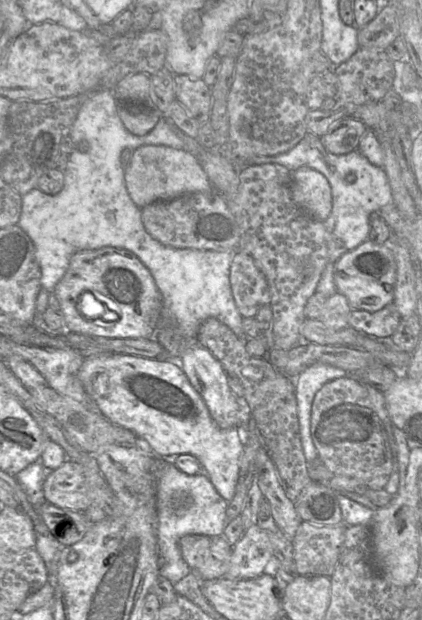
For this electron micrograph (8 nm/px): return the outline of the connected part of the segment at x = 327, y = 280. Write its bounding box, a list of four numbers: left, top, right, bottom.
[238,138,393,298]

